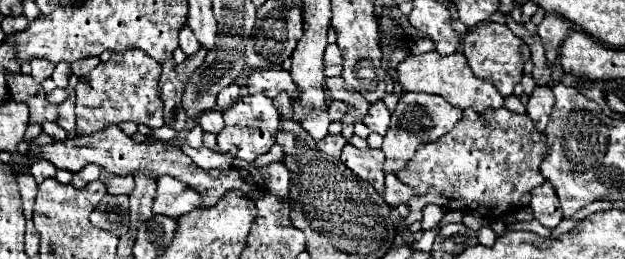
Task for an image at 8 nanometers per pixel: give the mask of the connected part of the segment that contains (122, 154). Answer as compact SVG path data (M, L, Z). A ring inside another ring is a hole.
M111 124L111 126L103 128L101 132L95 132L89 136L73 136L73 138L67 136L67 140L63 140L63 142L47 144L39 150L39 154L35 158L23 160L21 166L29 166L37 158L45 158L45 160L53 162L57 168L67 168L71 172L81 170L85 164L97 164L97 166L105 168L109 174L145 172L153 178L159 178L163 174L177 176L181 182L195 186L195 190L199 190L199 194L203 196L201 206L213 206L217 202L217 198L221 198L231 188L245 190L245 194L247 194L247 186L243 184L243 178L241 178L241 174L237 174L237 170L233 170L233 168L229 168L229 170L203 170L179 148L179 144L175 140L169 140L165 144L161 144L161 140L147 140L143 144L137 144L117 124Z

